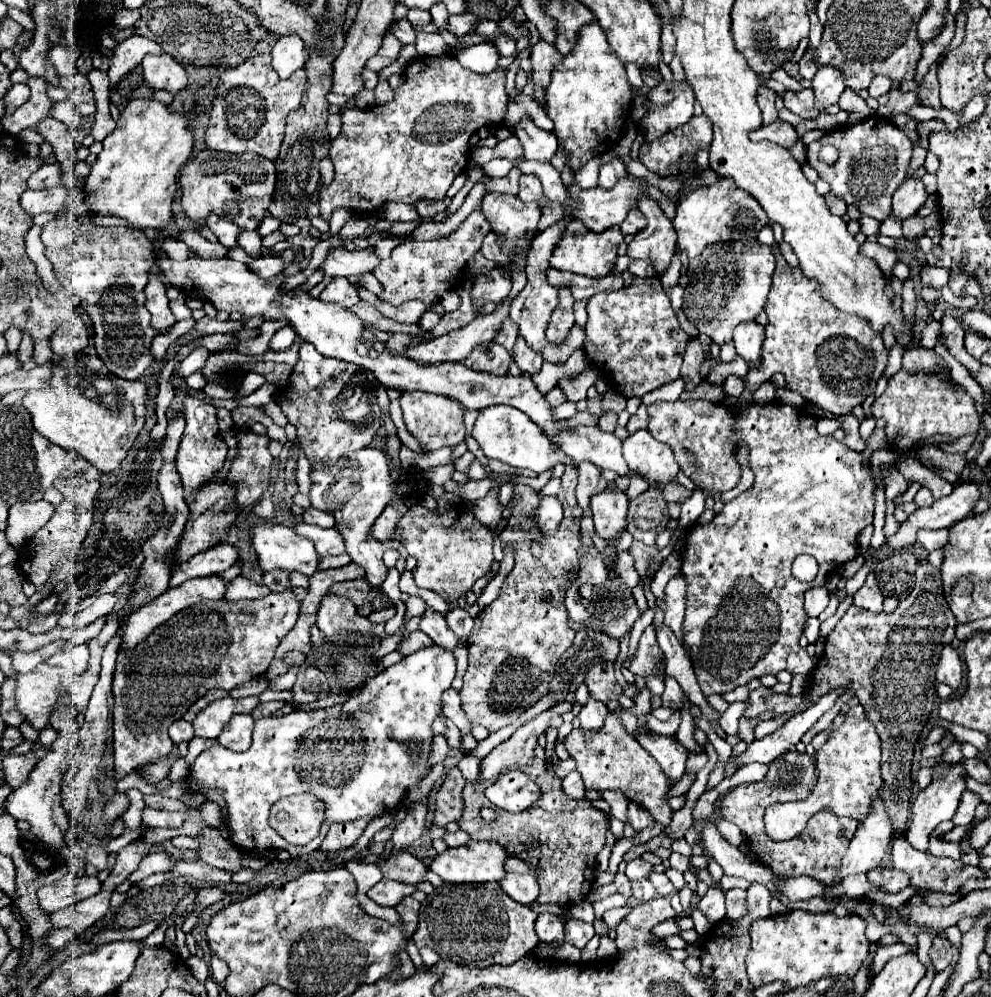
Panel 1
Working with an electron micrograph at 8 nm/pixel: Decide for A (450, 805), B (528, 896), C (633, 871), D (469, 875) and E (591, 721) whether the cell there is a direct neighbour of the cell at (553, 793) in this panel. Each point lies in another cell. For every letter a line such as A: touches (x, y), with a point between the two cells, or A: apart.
A: touches (462, 802)
B: touches (539, 889)
C: apart
D: touches (496, 842)
E: apart

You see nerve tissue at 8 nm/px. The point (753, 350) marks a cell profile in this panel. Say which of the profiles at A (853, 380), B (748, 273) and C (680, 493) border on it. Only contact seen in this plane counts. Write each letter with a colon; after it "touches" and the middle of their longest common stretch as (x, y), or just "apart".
A: touches (762, 344)
B: touches (739, 324)
C: apart

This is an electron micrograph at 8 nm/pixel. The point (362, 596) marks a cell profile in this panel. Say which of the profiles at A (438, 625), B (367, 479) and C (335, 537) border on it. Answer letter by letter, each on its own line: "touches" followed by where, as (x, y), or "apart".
A: apart
B: touches (369, 582)
C: apart

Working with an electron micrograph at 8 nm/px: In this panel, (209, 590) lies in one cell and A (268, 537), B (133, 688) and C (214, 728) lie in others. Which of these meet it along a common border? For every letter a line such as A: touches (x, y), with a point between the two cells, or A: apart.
A: apart
B: touches (169, 618)
C: apart

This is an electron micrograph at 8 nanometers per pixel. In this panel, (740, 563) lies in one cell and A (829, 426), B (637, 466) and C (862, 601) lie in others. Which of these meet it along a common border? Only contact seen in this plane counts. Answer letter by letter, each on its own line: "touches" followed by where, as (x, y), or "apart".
A: touches (819, 433)
B: touches (668, 446)
C: apart

